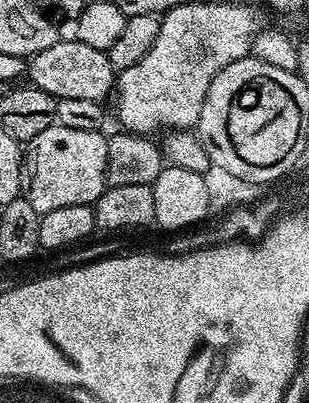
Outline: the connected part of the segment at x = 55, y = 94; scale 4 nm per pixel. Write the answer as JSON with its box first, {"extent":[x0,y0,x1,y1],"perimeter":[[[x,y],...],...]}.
{"extent":[27,40,117,103],"perimeter":[[[75,40],[55,42],[50,48],[33,54],[27,66],[28,74],[32,77],[29,78],[31,85],[38,87],[42,92],[51,94],[52,97],[57,100],[69,98],[70,100],[94,100],[95,102],[103,103],[105,101],[104,97],[106,97],[108,93],[109,97],[109,95],[113,93],[116,85],[117,71],[113,70],[107,53],[98,48],[92,48],[90,44],[82,44]]]}

